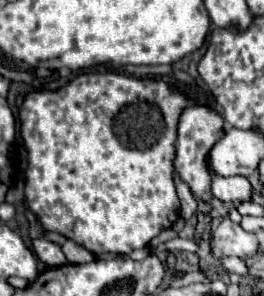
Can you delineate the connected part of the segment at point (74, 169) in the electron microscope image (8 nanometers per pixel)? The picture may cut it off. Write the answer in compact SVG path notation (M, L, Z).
M87 72L77 76L73 82L63 86L57 92L33 92L25 98L21 106L21 136L29 154L29 168L27 168L27 184L25 184L25 202L35 212L39 222L45 230L53 230L63 234L65 238L85 246L93 254L101 252L115 252L115 254L129 254L135 248L147 248L151 238L155 238L161 230L171 228L179 220L181 202L177 198L175 182L173 182L173 160L175 160L175 140L177 140L177 124L179 116L187 106L187 96L167 82L151 82L124 73L115 72Z

